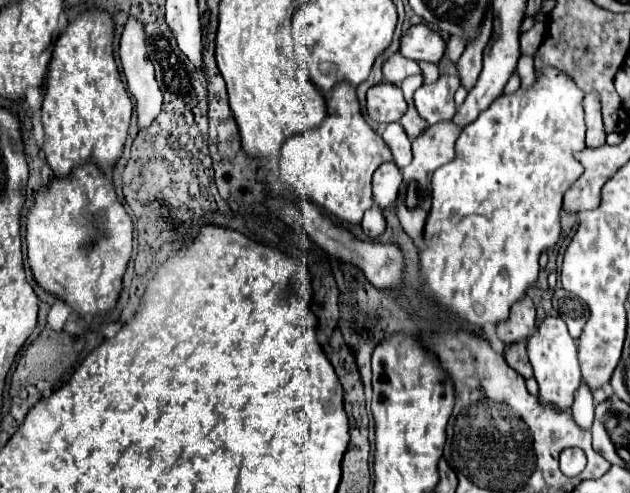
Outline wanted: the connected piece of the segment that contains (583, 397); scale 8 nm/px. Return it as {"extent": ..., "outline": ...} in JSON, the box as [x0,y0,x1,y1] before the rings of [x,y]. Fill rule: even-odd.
{"extent":[573,381,593,429],"outline":[[[581,381],[579,389],[577,389],[577,397],[573,401],[573,417],[577,421],[577,425],[581,425],[583,429],[589,429],[593,423],[593,397],[591,397],[591,389],[585,385],[585,381]]]}

